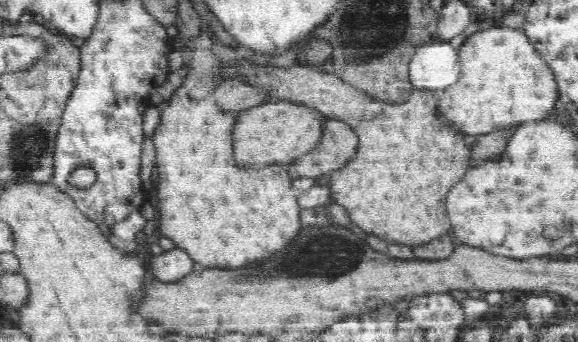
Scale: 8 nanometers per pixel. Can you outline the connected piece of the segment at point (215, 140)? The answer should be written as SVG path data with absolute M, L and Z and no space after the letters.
M201 34L196 40L195 52L193 54L184 54L183 58L185 64L190 66L189 73L183 86L179 87L168 99L168 106L160 112L160 125L155 129L152 140L156 147L157 154L157 170L159 170L159 208L160 216L157 230L162 237L170 238L175 240L175 246L179 248L185 248L189 252L189 256L193 258L193 262L199 262L201 266L205 268L247 268L247 266L253 266L253 264L259 264L263 260L269 260L273 256L279 256L283 254L287 248L293 246L295 242L295 236L299 232L304 232L306 227L305 224L301 223L301 204L300 197L302 190L293 187L293 178L289 178L287 170L281 168L281 166L273 166L273 168L265 168L265 170L239 170L233 162L233 152L231 152L231 130L233 130L233 116L231 114L221 113L216 108L215 102L209 96L209 90L213 88L214 82L220 78L217 76L217 68L213 63L213 58L210 58L209 51L206 50L206 38L205 35Z

